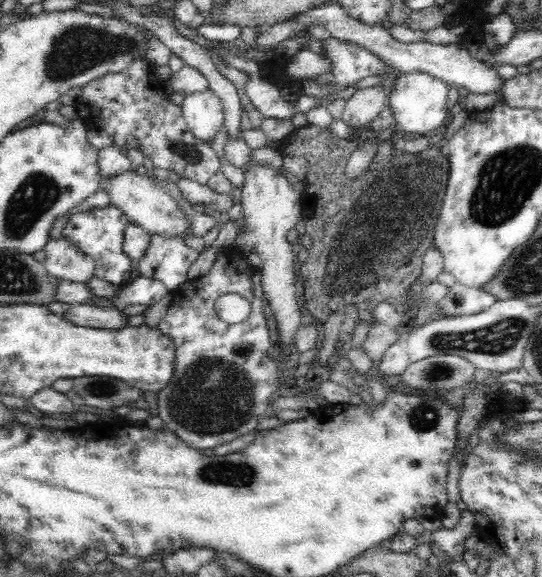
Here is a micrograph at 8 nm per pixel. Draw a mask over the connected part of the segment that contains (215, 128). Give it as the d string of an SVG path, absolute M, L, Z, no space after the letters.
M206 89L203 93L186 96L180 108L186 126L194 137L211 145L223 128L225 117L221 101L210 89Z

